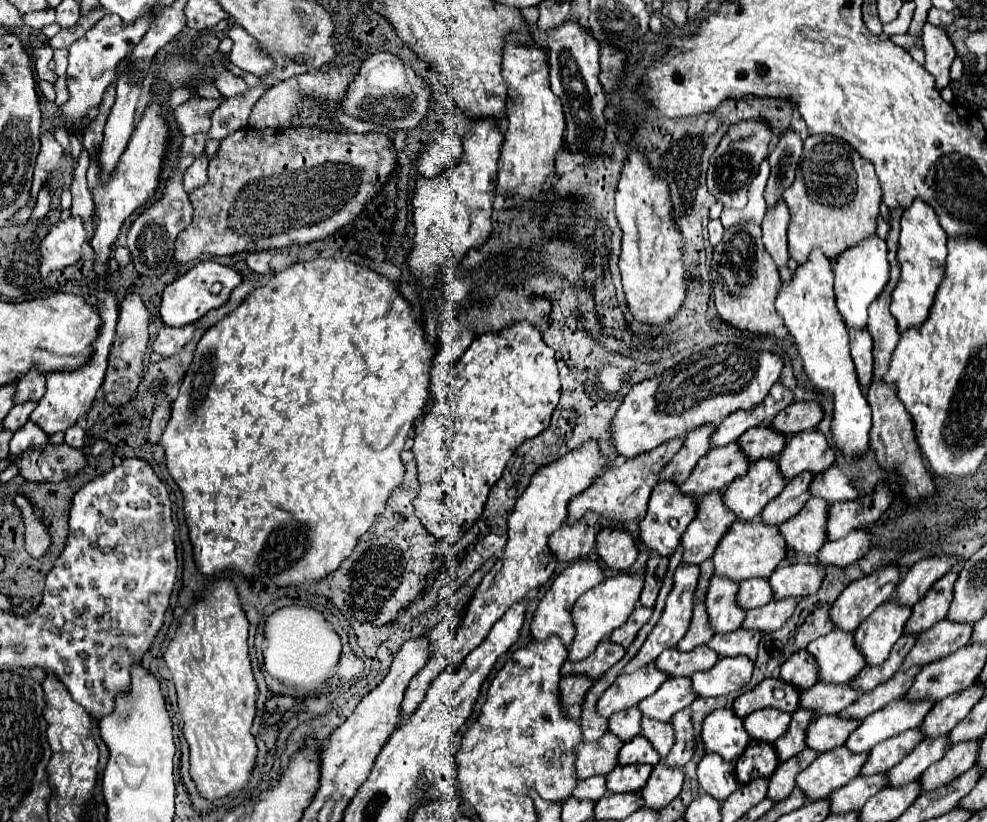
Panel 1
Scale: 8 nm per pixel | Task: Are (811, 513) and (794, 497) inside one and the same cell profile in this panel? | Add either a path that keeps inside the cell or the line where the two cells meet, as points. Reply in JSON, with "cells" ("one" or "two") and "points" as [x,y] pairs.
{"cells":"two","points":[[779,526],[796,516],[804,508],[806,502],[813,497]]}

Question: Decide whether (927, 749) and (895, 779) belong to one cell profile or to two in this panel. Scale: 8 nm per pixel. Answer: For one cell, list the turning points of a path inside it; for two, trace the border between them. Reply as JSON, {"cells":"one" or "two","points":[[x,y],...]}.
{"cells":"one","points":[[896,777]]}

